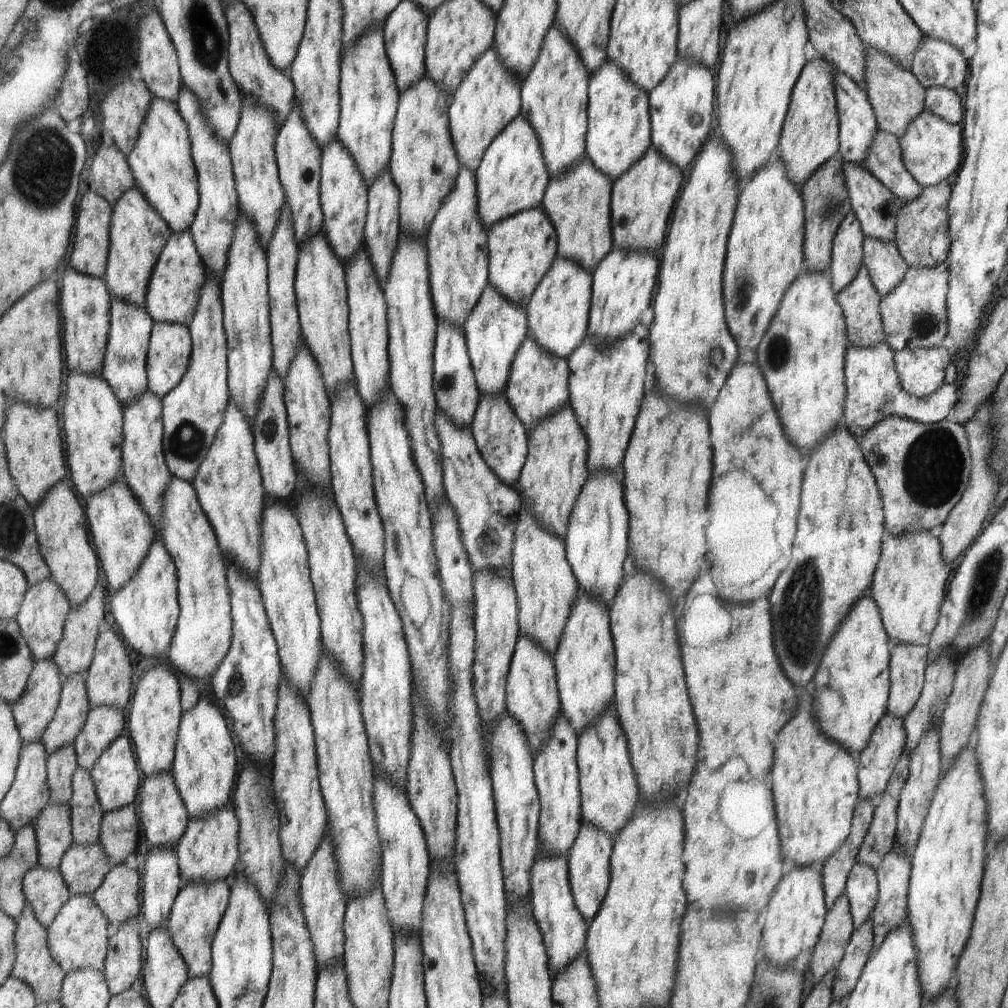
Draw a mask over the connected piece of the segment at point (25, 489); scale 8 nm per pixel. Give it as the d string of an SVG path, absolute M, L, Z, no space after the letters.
M8 398L7 418L3 435L10 473L18 486L21 497L34 508L42 498L63 479L67 478L67 458L61 438L61 426L55 410L25 403L13 403Z

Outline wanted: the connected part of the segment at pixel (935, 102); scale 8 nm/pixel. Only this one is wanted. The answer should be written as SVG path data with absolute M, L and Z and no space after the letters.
M927 87L924 92L924 108L952 125L962 122L962 101L960 91L947 87Z

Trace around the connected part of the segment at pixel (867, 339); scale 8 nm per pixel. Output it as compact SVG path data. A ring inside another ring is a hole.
M862 264L856 277L836 294L836 303L841 309L846 328L846 339L853 347L871 348L883 341L879 299Z

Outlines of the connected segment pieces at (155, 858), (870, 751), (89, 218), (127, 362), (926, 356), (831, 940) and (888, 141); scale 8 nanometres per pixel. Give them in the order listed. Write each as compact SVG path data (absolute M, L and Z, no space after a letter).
M151 848L146 857L142 912L151 930L168 926L171 911L184 885L177 848Z
M883 713L875 725L868 743L856 756L856 779L858 782L858 799L871 799L877 796L887 784L893 767L902 753L905 744L905 733L902 720Z
M95 188L88 190L80 200L78 223L76 224L75 244L70 254L70 265L80 273L96 279L105 279L110 256L110 228L112 227L113 205Z
M112 299L111 328L101 376L114 388L115 394L128 407L150 390L148 355L155 322L145 307Z
M941 345L931 348L892 350L899 386L908 395L923 398L943 384L950 352Z
M841 895L824 916L824 923L812 948L811 980L815 984L829 969L834 969L843 956L847 941L853 932L852 916L846 896Z
M877 128L861 165L903 202L918 197L921 185L905 170L896 136Z

